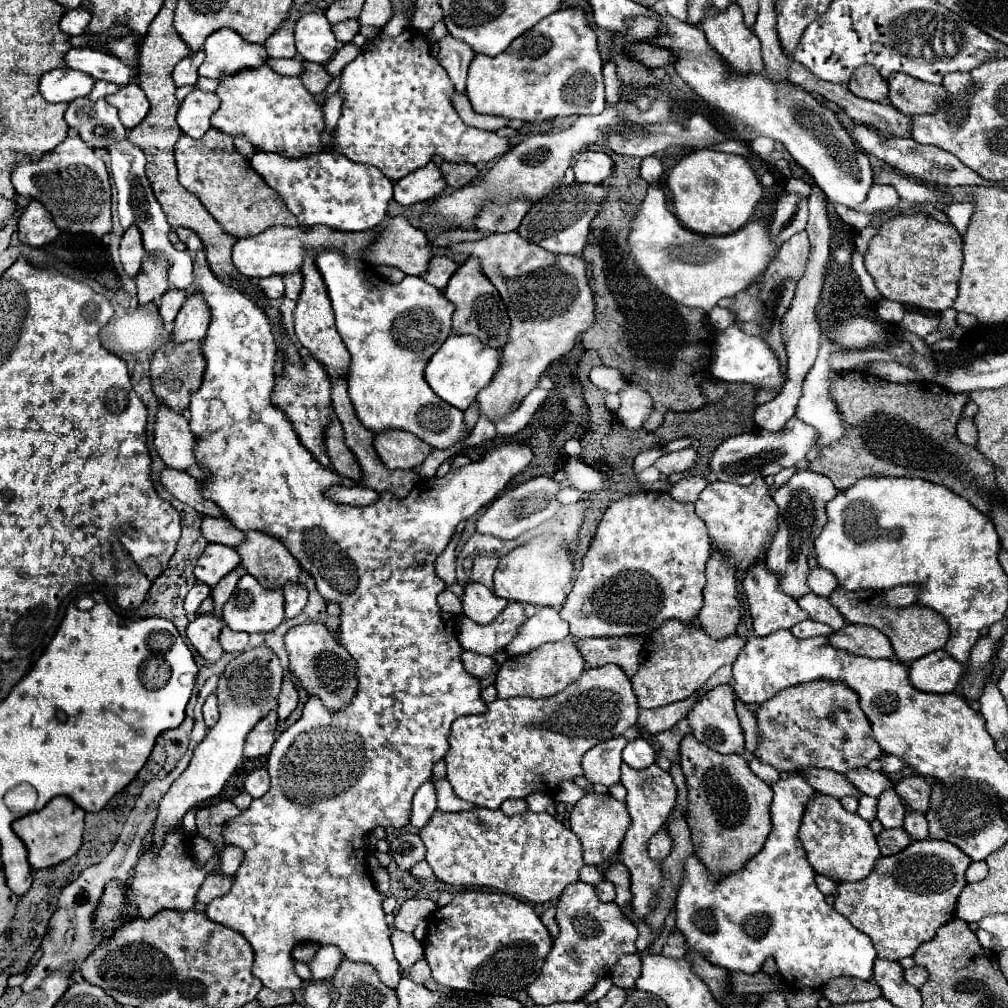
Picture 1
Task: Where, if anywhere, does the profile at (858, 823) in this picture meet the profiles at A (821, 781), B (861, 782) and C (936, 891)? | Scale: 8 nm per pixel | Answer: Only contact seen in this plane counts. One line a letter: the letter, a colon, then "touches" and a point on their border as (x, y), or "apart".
A: touches (829, 795)
B: apart
C: touches (866, 876)

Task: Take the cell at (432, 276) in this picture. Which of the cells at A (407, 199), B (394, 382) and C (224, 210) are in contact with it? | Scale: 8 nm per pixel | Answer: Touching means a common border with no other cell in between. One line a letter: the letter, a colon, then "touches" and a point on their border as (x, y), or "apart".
A: apart
B: touches (430, 284)
C: apart

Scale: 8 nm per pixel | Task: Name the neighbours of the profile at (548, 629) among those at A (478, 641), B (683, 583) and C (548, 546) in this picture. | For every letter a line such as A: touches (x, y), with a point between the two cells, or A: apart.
A: touches (516, 633)
B: touches (565, 620)
C: touches (548, 606)

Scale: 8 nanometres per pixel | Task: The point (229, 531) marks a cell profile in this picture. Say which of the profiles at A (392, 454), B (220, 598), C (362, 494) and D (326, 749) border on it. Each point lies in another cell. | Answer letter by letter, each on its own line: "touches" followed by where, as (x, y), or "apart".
A: apart
B: apart
C: apart
D: touches (233, 523)

